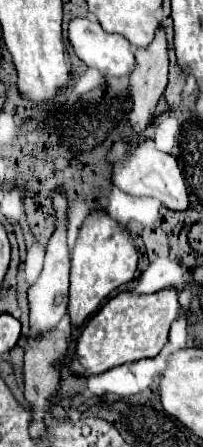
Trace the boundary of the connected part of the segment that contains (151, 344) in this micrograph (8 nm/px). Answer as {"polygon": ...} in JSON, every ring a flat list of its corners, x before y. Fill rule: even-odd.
{"polygon":[[163,289,149,295,137,295,133,291,121,291,117,297,109,299,99,313,95,313,89,323,81,329,77,339,77,359,71,369,77,375,99,375,107,369,123,365,127,361,139,361,145,357,155,357,169,341,169,329,175,319,181,317,181,303,177,289]]}

